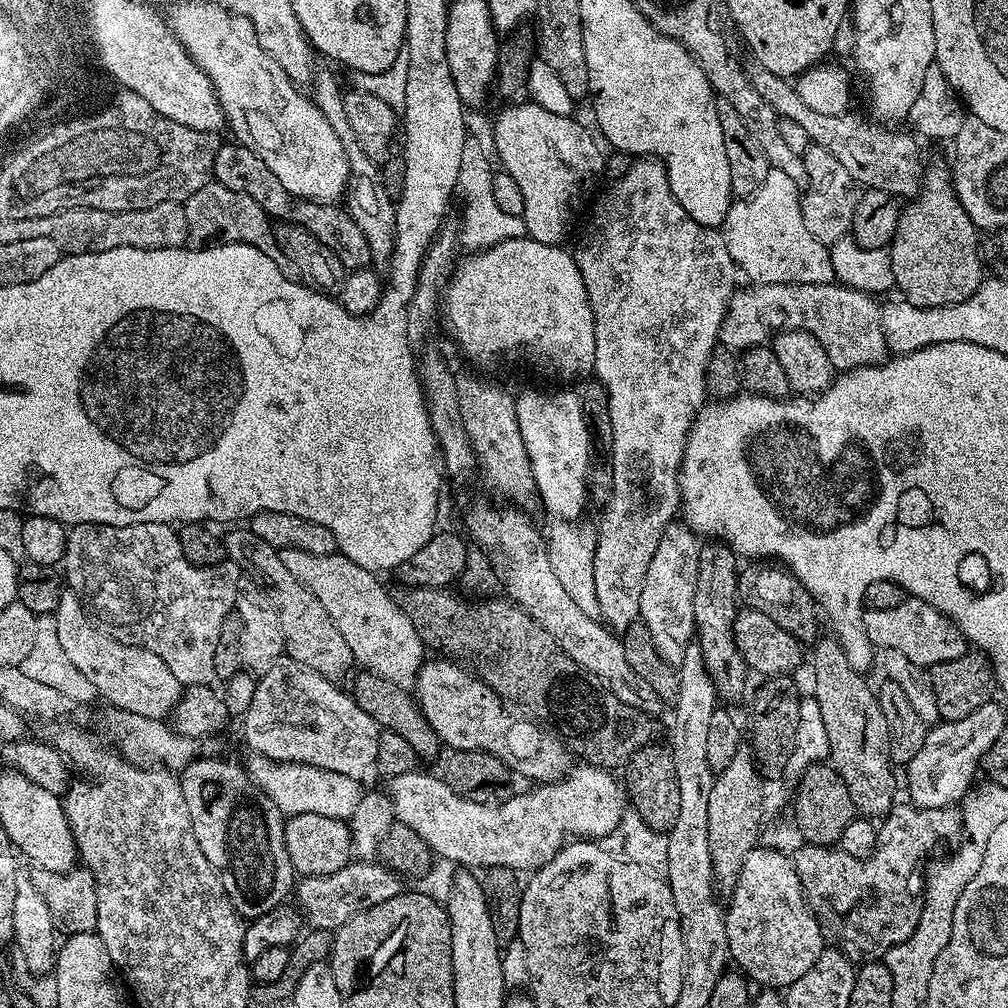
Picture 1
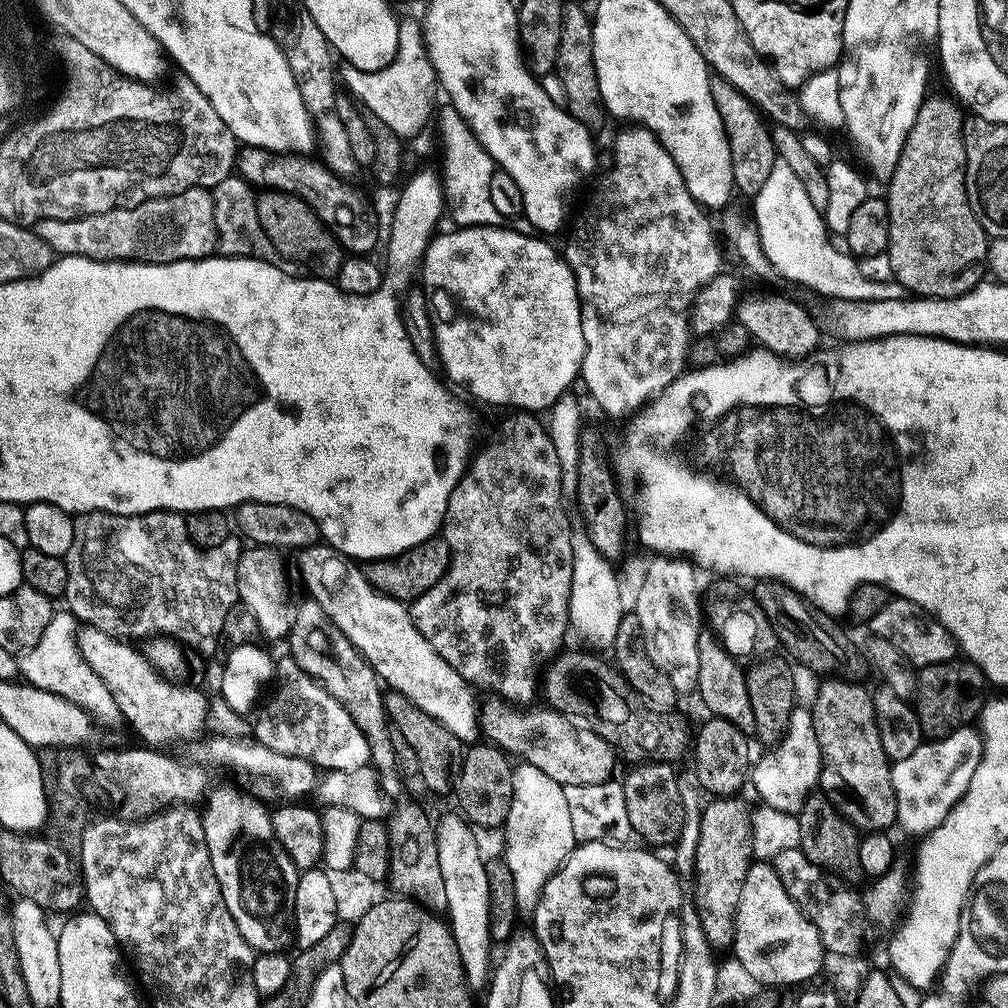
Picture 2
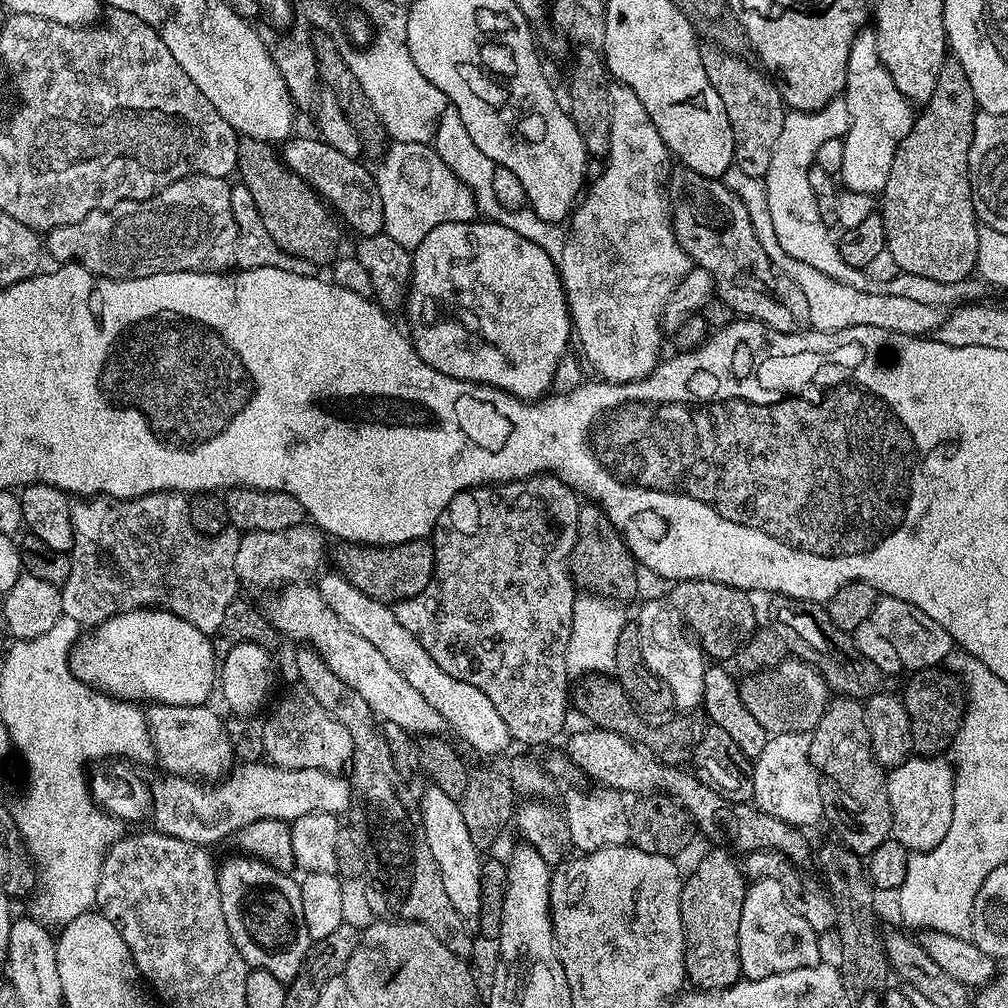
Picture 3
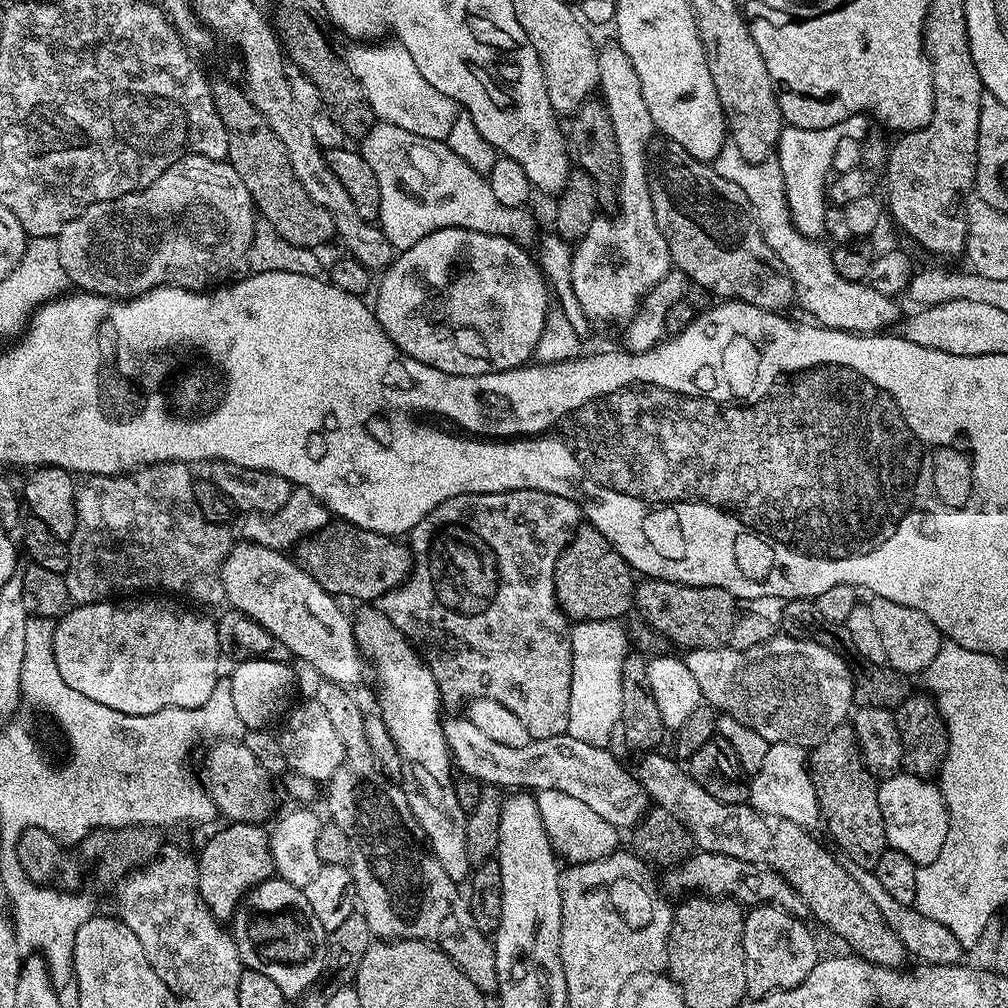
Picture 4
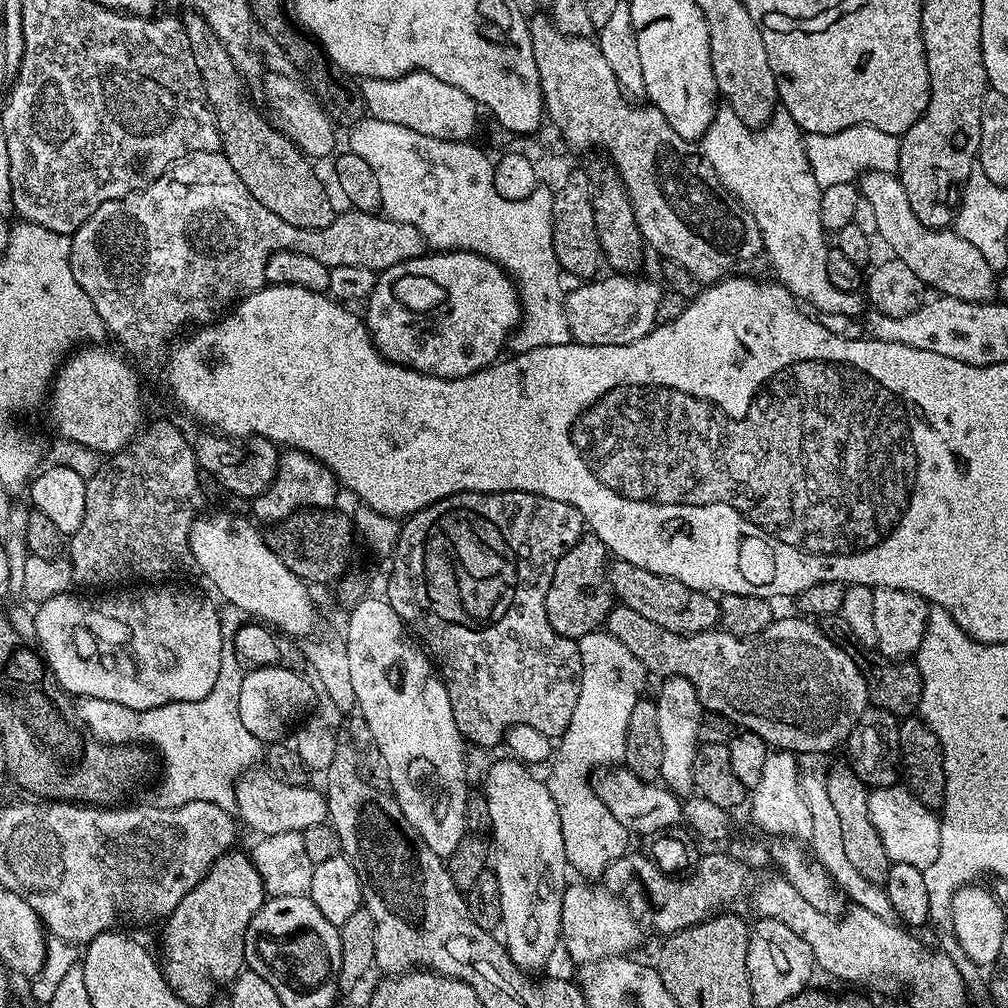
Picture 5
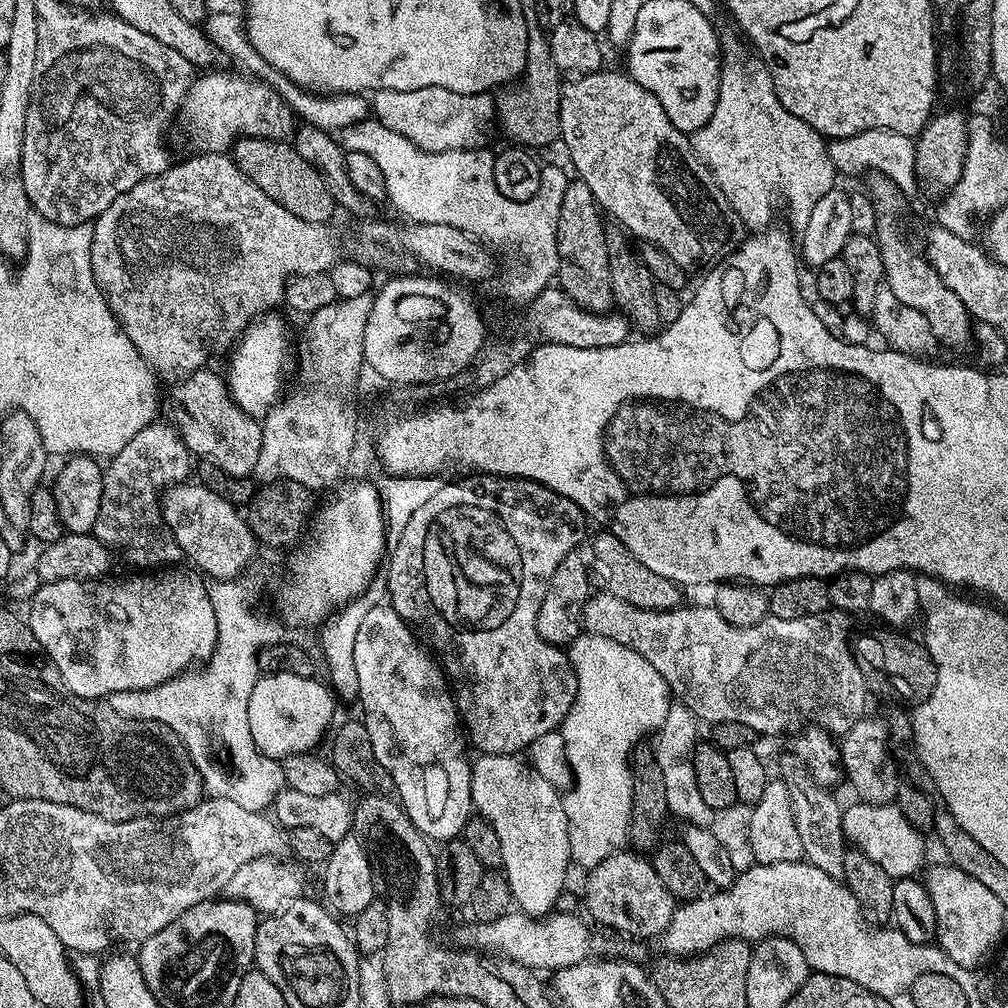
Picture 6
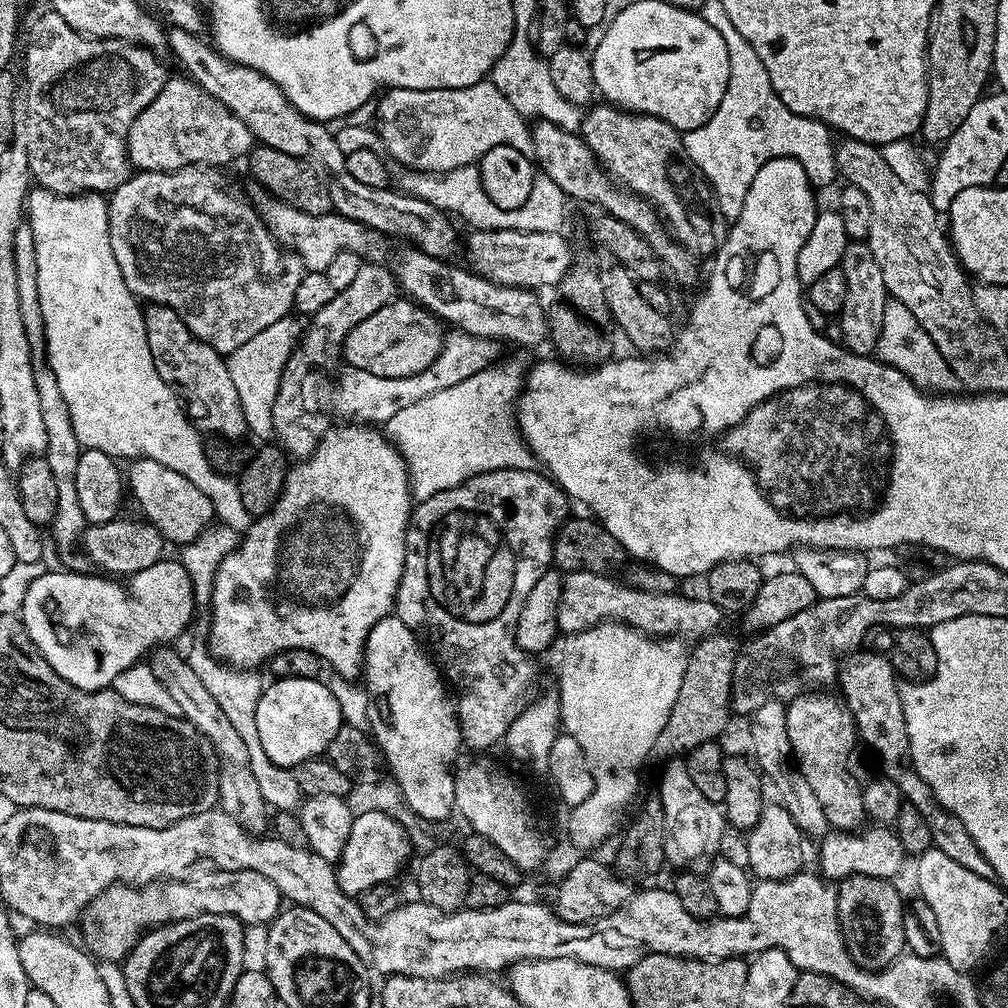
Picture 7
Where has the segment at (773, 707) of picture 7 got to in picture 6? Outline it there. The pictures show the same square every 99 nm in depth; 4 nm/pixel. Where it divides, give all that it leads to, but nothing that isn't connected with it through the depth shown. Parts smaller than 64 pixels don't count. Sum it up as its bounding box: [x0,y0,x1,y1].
[779,754,846,879]

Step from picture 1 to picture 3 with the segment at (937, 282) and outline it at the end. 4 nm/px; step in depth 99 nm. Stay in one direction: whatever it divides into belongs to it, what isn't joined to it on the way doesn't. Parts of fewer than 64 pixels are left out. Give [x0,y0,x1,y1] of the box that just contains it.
[878,59,981,282]

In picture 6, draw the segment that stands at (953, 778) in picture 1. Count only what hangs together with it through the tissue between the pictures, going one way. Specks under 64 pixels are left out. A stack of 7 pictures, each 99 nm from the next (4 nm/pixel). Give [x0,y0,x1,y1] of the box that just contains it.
[842,802,925,880]

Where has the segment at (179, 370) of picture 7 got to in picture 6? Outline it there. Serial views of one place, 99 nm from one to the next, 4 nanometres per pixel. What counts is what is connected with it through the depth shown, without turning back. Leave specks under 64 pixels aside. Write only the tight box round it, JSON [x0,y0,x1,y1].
[174,371,262,478]

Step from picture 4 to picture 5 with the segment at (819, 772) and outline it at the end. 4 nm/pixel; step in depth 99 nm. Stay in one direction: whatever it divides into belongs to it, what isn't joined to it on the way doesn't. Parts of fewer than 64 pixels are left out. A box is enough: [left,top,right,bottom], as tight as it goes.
[823,762,890,885]

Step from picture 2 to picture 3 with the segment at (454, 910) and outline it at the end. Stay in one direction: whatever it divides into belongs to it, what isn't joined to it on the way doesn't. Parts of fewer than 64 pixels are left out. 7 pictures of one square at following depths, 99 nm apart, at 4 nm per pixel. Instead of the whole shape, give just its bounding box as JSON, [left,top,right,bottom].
[418,786,482,922]

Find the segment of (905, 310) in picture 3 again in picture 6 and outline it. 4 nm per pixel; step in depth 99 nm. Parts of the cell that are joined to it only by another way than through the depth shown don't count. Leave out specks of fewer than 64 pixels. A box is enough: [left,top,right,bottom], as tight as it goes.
[691,36,838,233]

